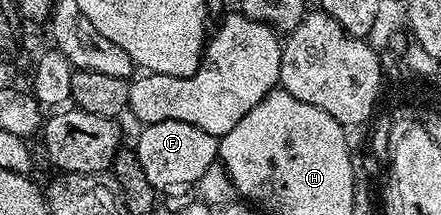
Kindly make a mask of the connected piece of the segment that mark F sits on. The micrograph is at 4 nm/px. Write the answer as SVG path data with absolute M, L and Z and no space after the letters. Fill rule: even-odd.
M158 121L145 124L134 144L136 156L150 185L164 196L180 197L193 188L219 156L219 138L186 121Z

